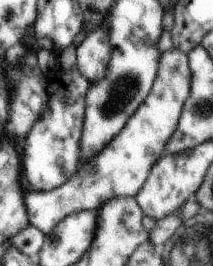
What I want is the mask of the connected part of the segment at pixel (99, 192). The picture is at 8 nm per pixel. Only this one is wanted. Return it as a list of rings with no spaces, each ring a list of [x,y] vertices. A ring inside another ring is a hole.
[[[173,47],[165,51],[160,56],[160,65],[155,77],[153,86],[147,95],[147,98],[141,103],[141,106],[128,118],[124,129],[93,157],[86,165],[79,167],[79,170],[69,177],[61,186],[49,191],[33,190],[26,188],[24,190],[24,203],[28,212],[30,224],[48,235],[64,218],[77,211],[96,211],[104,202],[117,197],[135,197],[139,189],[145,184],[150,170],[154,164],[164,154],[167,141],[173,136],[178,125],[179,117],[183,112],[184,102],[189,98],[191,90],[191,73],[188,63],[188,56],[185,51]]]

